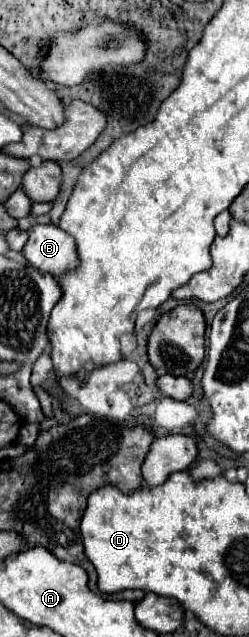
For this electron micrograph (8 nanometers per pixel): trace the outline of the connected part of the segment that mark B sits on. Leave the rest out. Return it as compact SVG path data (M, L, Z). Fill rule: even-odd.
M39 224L29 230L29 242L23 248L23 256L29 260L29 264L49 272L55 278L79 266L73 236L51 224Z

